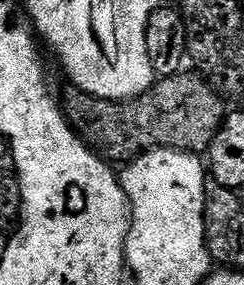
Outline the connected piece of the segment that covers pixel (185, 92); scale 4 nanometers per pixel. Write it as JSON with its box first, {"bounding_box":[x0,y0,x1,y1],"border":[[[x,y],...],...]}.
{"bounding_box":[60,73,228,165],"border":[[[179,73],[167,79],[158,79],[154,86],[134,99],[97,99],[94,95],[79,91],[77,87],[70,85],[67,86],[67,91],[60,95],[62,112],[66,114],[67,121],[79,139],[91,147],[97,155],[101,155],[114,165],[125,165],[146,154],[147,151],[155,149],[206,153],[209,152],[216,133],[227,117],[228,103],[201,75],[186,74]]]}

